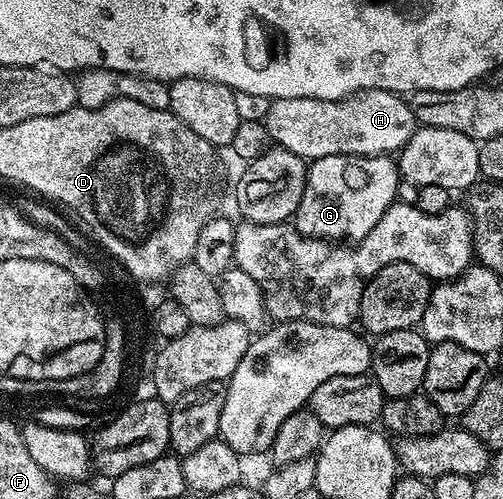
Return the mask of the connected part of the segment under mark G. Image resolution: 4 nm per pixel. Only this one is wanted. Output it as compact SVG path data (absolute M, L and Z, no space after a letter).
M327 156L308 164L308 179L304 181L302 198L294 217L294 226L303 236L313 236L316 240L333 242L355 242L366 238L370 230L378 224L378 218L386 214L391 204L397 203L396 188L401 181L397 161L386 156Z

